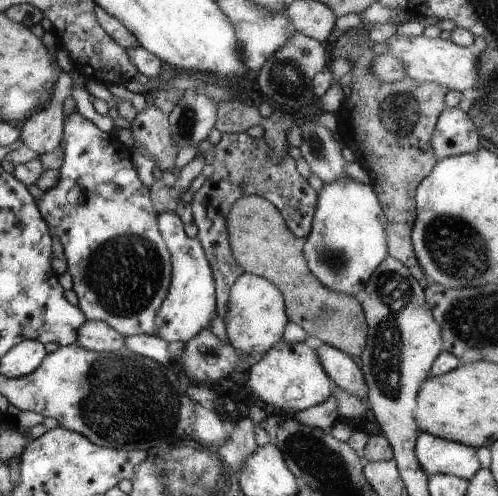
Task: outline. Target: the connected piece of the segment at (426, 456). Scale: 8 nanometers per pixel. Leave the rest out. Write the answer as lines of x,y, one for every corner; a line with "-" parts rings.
420,433
416,441
417,462
428,477
444,474
472,479
481,468
477,451
432,433

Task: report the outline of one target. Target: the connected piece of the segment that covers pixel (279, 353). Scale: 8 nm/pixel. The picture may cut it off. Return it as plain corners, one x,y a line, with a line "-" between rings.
310,339
300,343
283,341
282,345
274,346
246,372
246,378
250,394
261,405
280,415
289,415
290,418
302,410
326,403
334,388
332,378
318,361
317,352
312,348

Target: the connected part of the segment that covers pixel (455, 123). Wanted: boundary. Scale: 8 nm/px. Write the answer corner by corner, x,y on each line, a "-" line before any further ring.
447,107
441,113
431,142
438,161
478,152
482,148
477,127
468,114
457,107

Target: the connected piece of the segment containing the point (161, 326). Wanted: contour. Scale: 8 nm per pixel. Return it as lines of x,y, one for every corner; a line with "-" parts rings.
164,212
162,214
162,234
165,240
170,240
170,251
174,252
174,288
169,288
168,298
157,312
156,326
157,337
166,343
181,341
186,343
197,336
200,331
210,327
210,321
216,314
215,283
212,270
205,256
201,242
196,238
188,238
184,231
184,224
176,213

